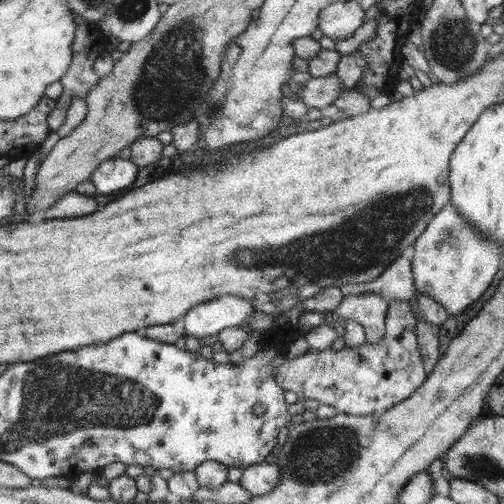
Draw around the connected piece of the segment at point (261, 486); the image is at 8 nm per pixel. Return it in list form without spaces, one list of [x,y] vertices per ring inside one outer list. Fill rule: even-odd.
[[[258,463],[242,472],[239,484],[252,497],[263,496],[271,492],[279,482],[279,469],[275,466],[275,463]]]

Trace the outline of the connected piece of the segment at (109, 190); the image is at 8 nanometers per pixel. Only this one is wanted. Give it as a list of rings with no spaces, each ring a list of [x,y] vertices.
[[[114,156],[99,166],[91,178],[100,194],[109,195],[118,190],[126,190],[134,185],[140,176],[139,165],[131,158],[124,159]]]

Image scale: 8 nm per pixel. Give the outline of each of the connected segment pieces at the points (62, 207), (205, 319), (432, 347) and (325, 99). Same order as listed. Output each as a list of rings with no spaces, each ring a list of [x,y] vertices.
[[[77,190],[67,194],[55,206],[48,210],[46,217],[52,219],[80,219],[95,214],[100,209],[96,196],[85,195]]]
[[[226,295],[208,300],[200,304],[200,308],[192,308],[182,322],[188,335],[202,339],[224,328],[243,327],[254,311],[251,300]]]
[[[416,296],[416,300],[410,300],[410,305],[412,305],[412,312],[414,312],[414,317],[416,317],[415,331],[417,334],[418,349],[420,349],[420,355],[422,355],[424,371],[428,374],[436,367],[436,363],[439,361],[439,326],[428,324],[428,322],[424,322],[424,320],[418,316],[418,313],[420,313],[418,312],[418,296]]]
[[[336,74],[328,77],[312,77],[306,81],[304,88],[299,89],[296,99],[308,108],[322,110],[340,97],[340,89],[344,89],[344,86],[342,86],[342,80]]]

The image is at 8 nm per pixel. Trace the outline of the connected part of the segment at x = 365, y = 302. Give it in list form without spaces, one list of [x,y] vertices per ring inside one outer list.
[[[362,291],[344,295],[335,308],[336,314],[345,320],[354,320],[365,330],[366,342],[376,343],[384,337],[388,301],[378,293]]]

